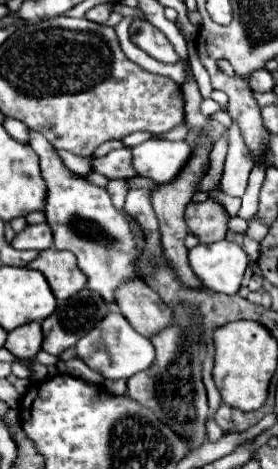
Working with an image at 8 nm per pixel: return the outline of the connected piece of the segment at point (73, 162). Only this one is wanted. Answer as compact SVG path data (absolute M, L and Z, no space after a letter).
M57 150L60 158L63 160L64 164L72 172L86 176L93 171L92 159L91 157L78 157L65 150Z

